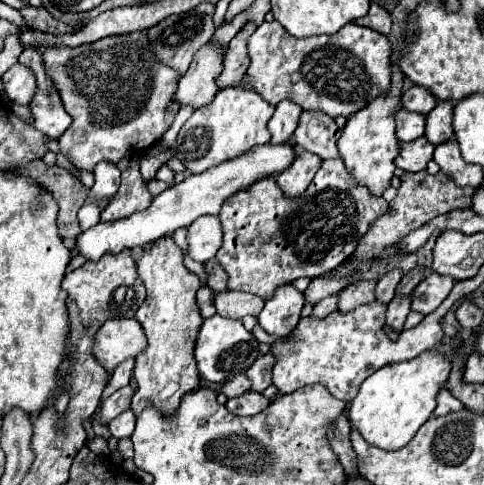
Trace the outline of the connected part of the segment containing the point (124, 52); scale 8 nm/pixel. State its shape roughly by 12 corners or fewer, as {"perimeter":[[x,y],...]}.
{"perimeter":[[147,32],[43,48],[73,118],[61,154],[99,162],[169,130],[179,72]]}

